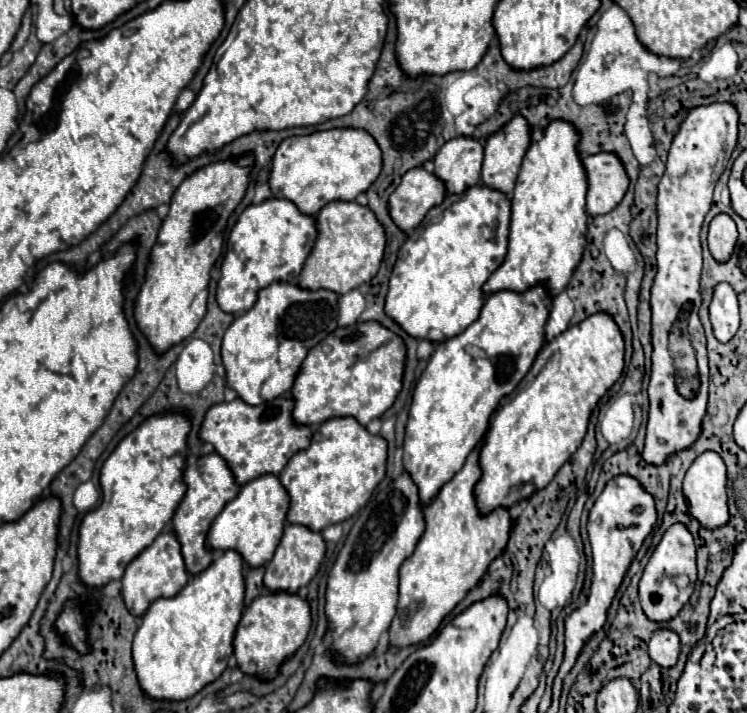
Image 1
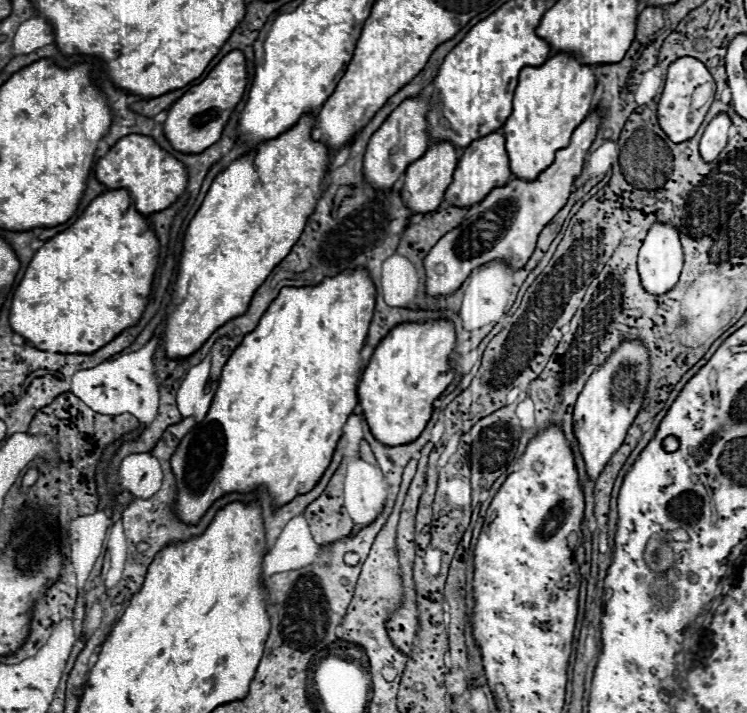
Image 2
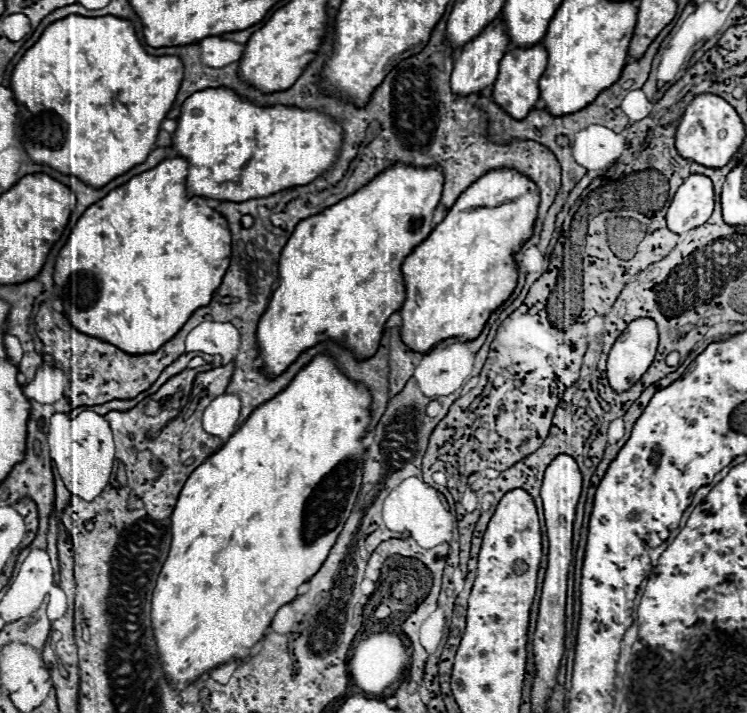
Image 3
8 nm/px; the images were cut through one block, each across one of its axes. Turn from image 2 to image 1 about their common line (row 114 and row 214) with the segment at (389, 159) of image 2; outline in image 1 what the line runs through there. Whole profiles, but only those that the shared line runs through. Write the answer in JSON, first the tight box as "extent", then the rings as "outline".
{"extent":[388,168,446,232],"outline":[[[412,168],[388,198],[390,216],[402,232],[408,232],[424,220],[430,208],[442,204],[444,196],[446,188],[434,174],[424,168]]]}

